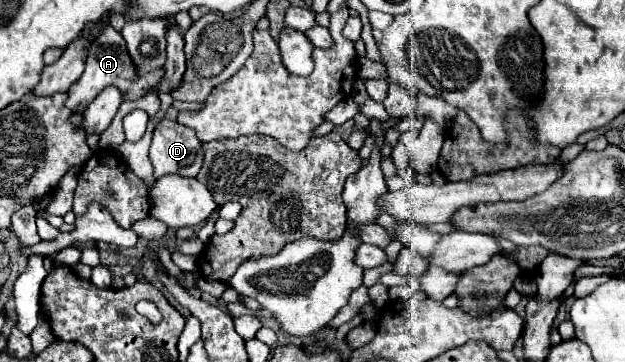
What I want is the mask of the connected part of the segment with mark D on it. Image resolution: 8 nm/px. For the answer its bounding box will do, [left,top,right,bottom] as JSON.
[149,117,203,177]

